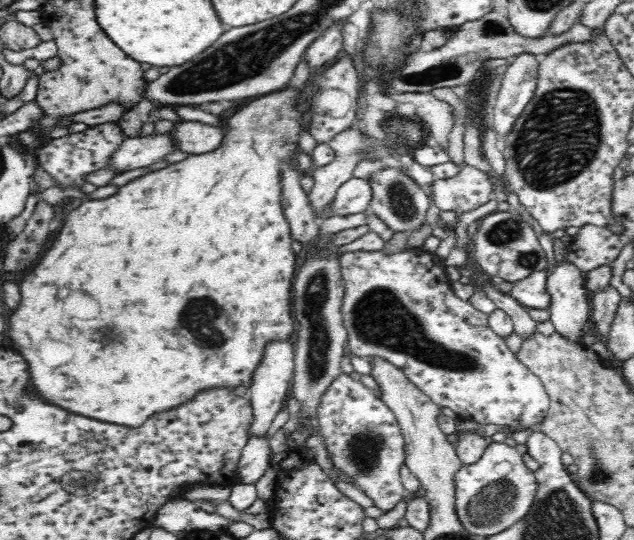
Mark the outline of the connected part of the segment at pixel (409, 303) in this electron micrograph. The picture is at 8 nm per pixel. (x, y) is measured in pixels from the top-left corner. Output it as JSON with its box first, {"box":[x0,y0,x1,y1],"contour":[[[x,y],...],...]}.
{"box":[339,249,550,435],"contour":[[[406,249],[392,255],[386,255],[382,250],[368,252],[354,251],[344,254],[339,259],[341,263],[341,277],[345,284],[341,314],[344,318],[344,326],[348,330],[347,349],[349,355],[365,358],[371,357],[372,355],[379,355],[387,359],[396,365],[396,367],[399,367],[406,374],[406,377],[412,383],[415,383],[422,392],[426,393],[428,397],[431,397],[436,405],[440,405],[448,413],[462,420],[476,421],[476,423],[481,423],[482,425],[500,425],[503,428],[502,432],[508,435],[512,432],[519,432],[532,427],[538,428],[542,421],[545,420],[547,411],[549,410],[550,398],[546,393],[545,386],[541,382],[541,379],[534,375],[519,360],[517,355],[512,353],[508,346],[506,346],[505,339],[491,331],[488,324],[489,314],[478,311],[469,301],[460,299],[454,293],[452,283],[448,279],[448,274],[446,274],[447,265],[444,264],[444,260],[444,258],[439,257],[437,254],[430,254],[424,252],[424,250],[420,251],[420,249],[416,249],[416,251],[408,251]]]}

